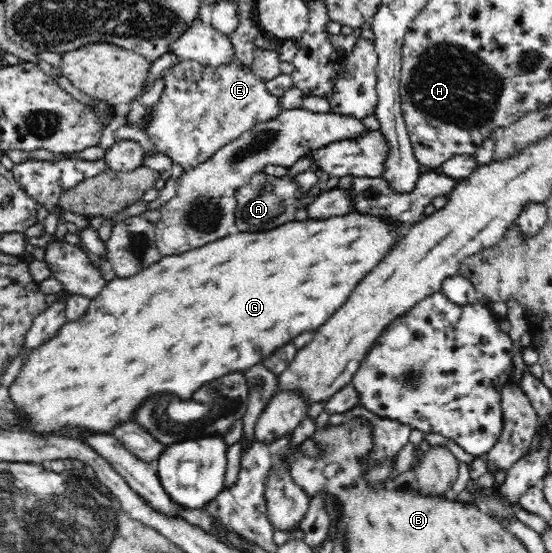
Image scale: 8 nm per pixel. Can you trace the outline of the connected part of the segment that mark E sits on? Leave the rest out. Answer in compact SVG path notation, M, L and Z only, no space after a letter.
M187 58L163 70L159 78L163 79L165 86L155 107L150 108L137 100L122 110L126 112L126 123L142 129L153 141L157 151L165 154L175 165L181 165L184 173L207 162L217 150L235 142L240 134L251 130L256 124L273 120L285 110L281 104L281 96L270 93L265 87L265 81L257 78L252 73L252 68L241 61L235 60L228 65L212 67Z

